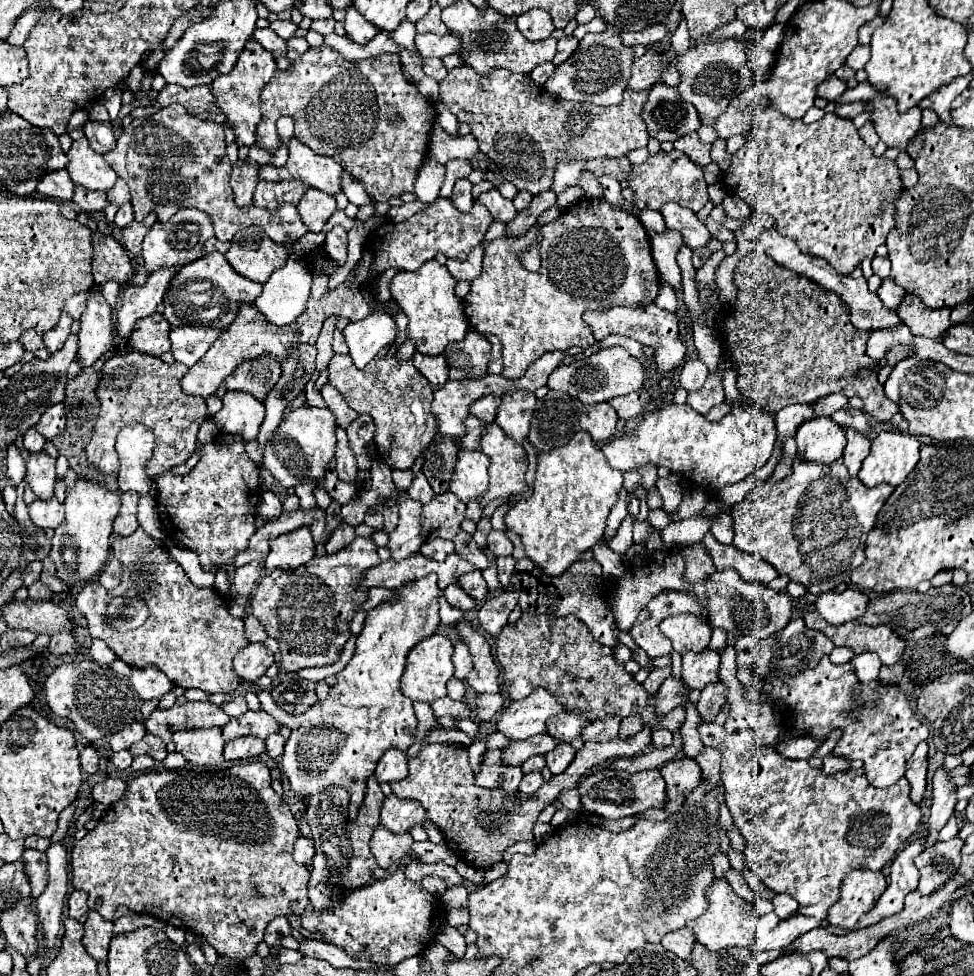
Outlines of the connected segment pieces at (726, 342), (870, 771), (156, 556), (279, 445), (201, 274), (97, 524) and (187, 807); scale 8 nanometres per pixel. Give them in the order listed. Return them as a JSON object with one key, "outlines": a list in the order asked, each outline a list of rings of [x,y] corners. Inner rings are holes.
{"outlines":[[[[750,252],[746,254],[736,270],[734,270],[734,286],[738,290],[736,294],[736,300],[732,304],[728,304],[728,310],[722,310],[722,318],[720,318],[720,330],[718,330],[718,336],[720,336],[720,342],[728,354],[728,358],[738,366],[738,372],[736,372],[736,388],[748,396],[752,402],[756,402],[764,412],[770,412],[770,414],[776,414],[778,410],[782,410],[784,406],[788,404],[814,404],[818,398],[824,398],[824,396],[830,396],[830,394],[844,394],[848,398],[852,396],[858,396],[862,398],[864,402],[864,412],[868,416],[872,416],[874,420],[878,422],[888,422],[896,412],[898,412],[898,404],[888,400],[886,394],[884,394],[884,386],[878,382],[878,362],[872,360],[868,354],[866,354],[866,342],[868,342],[868,332],[866,330],[858,330],[852,326],[850,322],[850,312],[846,308],[846,304],[842,304],[842,300],[838,298],[838,294],[834,294],[832,290],[826,290],[822,288],[818,282],[802,276],[802,274],[794,274],[792,270],[788,270],[786,266],[778,266],[766,252]],[[862,370],[868,370],[868,376],[860,376]]],[[[828,656],[798,676],[784,678],[772,684],[760,684],[746,688],[746,698],[754,704],[766,702],[766,694],[782,698],[786,708],[794,712],[792,726],[810,728],[810,736],[828,736],[832,728],[842,728],[844,734],[838,740],[834,754],[850,760],[860,758],[864,762],[866,778],[876,788],[886,788],[904,776],[906,762],[910,760],[918,742],[928,738],[928,726],[910,710],[906,696],[898,686],[882,686],[878,680],[860,686],[852,666],[832,664]]],[[[142,528],[132,536],[114,538],[112,554],[124,566],[120,586],[106,590],[94,580],[76,594],[76,606],[88,620],[90,636],[104,640],[116,656],[130,666],[144,668],[150,664],[160,668],[174,686],[200,688],[208,694],[232,694],[240,684],[232,670],[232,658],[250,644],[244,636],[244,622],[230,616],[226,602],[216,590],[194,586],[162,542],[148,536]],[[118,592],[134,592],[134,596],[138,594],[148,604],[150,616],[142,628],[120,634],[102,622],[102,608],[112,596],[118,596]]],[[[298,408],[292,410],[266,442],[262,464],[284,488],[296,488],[304,482],[322,480],[328,464],[336,454],[336,430],[338,422],[328,408]]],[[[212,252],[180,268],[166,292],[162,314],[172,326],[206,326],[224,330],[234,322],[240,302],[254,302],[258,294],[262,294],[262,284],[238,276],[220,252]]],[[[78,480],[76,486],[66,494],[64,506],[66,518],[62,526],[54,530],[50,558],[56,564],[56,578],[68,588],[74,588],[96,578],[110,556],[110,534],[112,522],[120,508],[120,492],[110,492],[106,486]]],[[[236,760],[228,768],[222,770],[160,770],[160,772],[146,772],[140,776],[132,776],[126,780],[126,792],[124,796],[108,808],[108,812],[98,820],[98,826],[90,830],[82,840],[78,840],[70,852],[70,866],[72,866],[72,884],[78,890],[88,892],[88,908],[96,910],[104,920],[112,920],[118,906],[126,906],[136,914],[148,914],[158,916],[158,920],[172,924],[176,928],[186,928],[198,936],[202,936],[210,946],[216,948],[220,956],[234,958],[234,960],[246,960],[256,954],[256,946],[264,938],[264,930],[270,920],[276,916],[300,916],[308,902],[308,878],[310,872],[306,866],[298,866],[292,860],[292,846],[298,838],[298,824],[294,816],[290,814],[288,806],[282,802],[282,798],[272,790],[270,786],[270,770],[264,762],[258,760]]]]}

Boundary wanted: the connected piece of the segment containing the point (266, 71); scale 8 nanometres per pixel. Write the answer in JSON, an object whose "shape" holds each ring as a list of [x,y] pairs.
{"shape":[[[248,40],[246,50],[242,50],[232,72],[228,72],[222,78],[216,78],[212,82],[212,94],[216,98],[216,104],[224,112],[228,124],[232,126],[234,136],[236,136],[234,142],[238,146],[252,146],[254,144],[254,126],[258,124],[258,118],[260,118],[258,90],[262,90],[262,86],[274,76],[276,70],[278,68],[276,68],[274,56],[268,50],[264,50],[260,44],[256,44],[254,40]]]}

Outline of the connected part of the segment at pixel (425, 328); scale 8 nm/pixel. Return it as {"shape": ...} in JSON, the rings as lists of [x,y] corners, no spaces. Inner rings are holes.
{"shape":[[[436,260],[424,262],[416,272],[398,272],[390,284],[392,298],[400,304],[402,312],[408,316],[406,336],[414,340],[416,350],[426,356],[438,356],[452,342],[458,342],[468,332],[468,318],[464,314],[464,304],[456,296],[458,280],[448,272],[446,266]]]}

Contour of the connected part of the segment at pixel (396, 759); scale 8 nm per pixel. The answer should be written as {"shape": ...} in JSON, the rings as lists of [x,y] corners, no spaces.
{"shape":[[[388,750],[378,760],[374,776],[376,776],[376,780],[380,784],[382,782],[390,784],[390,782],[404,780],[408,776],[408,758],[406,758],[406,752],[402,752],[402,750]]]}

